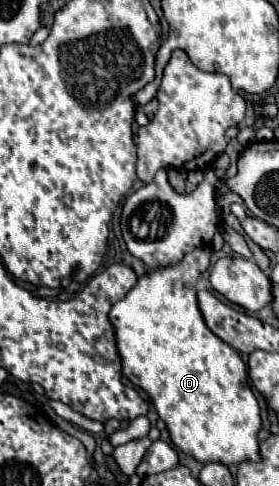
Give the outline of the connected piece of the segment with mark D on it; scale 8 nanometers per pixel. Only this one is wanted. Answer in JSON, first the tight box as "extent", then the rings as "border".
{"extent":[110,247,262,467],"border":[[[198,247],[198,249],[190,251],[190,253],[182,259],[182,263],[176,263],[176,265],[172,265],[172,267],[158,269],[158,271],[154,271],[154,273],[148,273],[148,275],[140,277],[138,283],[128,291],[128,295],[126,295],[124,299],[120,299],[120,301],[112,307],[112,311],[110,311],[110,321],[112,321],[112,325],[116,327],[116,345],[118,345],[118,353],[120,353],[120,357],[122,357],[124,375],[126,375],[134,385],[142,387],[142,389],[150,395],[150,399],[152,399],[152,403],[154,403],[154,407],[156,407],[160,419],[166,423],[166,427],[168,427],[168,431],[170,431],[172,443],[174,443],[184,455],[190,455],[190,457],[194,457],[194,459],[200,461],[200,463],[222,463],[222,465],[230,467],[230,465],[238,465],[238,463],[242,463],[242,461],[258,461],[258,459],[260,459],[258,431],[260,431],[260,427],[262,427],[262,421],[260,421],[260,407],[258,407],[258,401],[256,401],[256,397],[252,395],[250,385],[248,385],[246,365],[244,365],[242,357],[238,355],[236,349],[232,349],[228,343],[224,343],[220,337],[216,337],[216,335],[206,327],[206,323],[204,323],[204,319],[202,319],[202,313],[200,313],[200,309],[198,309],[196,281],[198,281],[200,273],[204,273],[204,271],[208,269],[208,265],[210,265],[210,251],[204,249],[204,247]]]}

